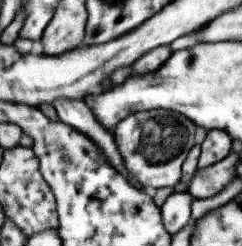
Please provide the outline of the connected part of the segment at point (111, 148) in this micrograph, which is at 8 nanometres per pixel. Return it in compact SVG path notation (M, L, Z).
M63 96L63 98L57 99L53 105L59 119L85 133L87 137L91 137L93 142L97 142L102 147L103 153L107 155L107 159L111 160L111 165L123 176L126 176L133 186L137 186L141 190L151 191L125 168L125 160L119 152L113 130L103 126L97 116L93 116L91 108L85 102L67 99Z

